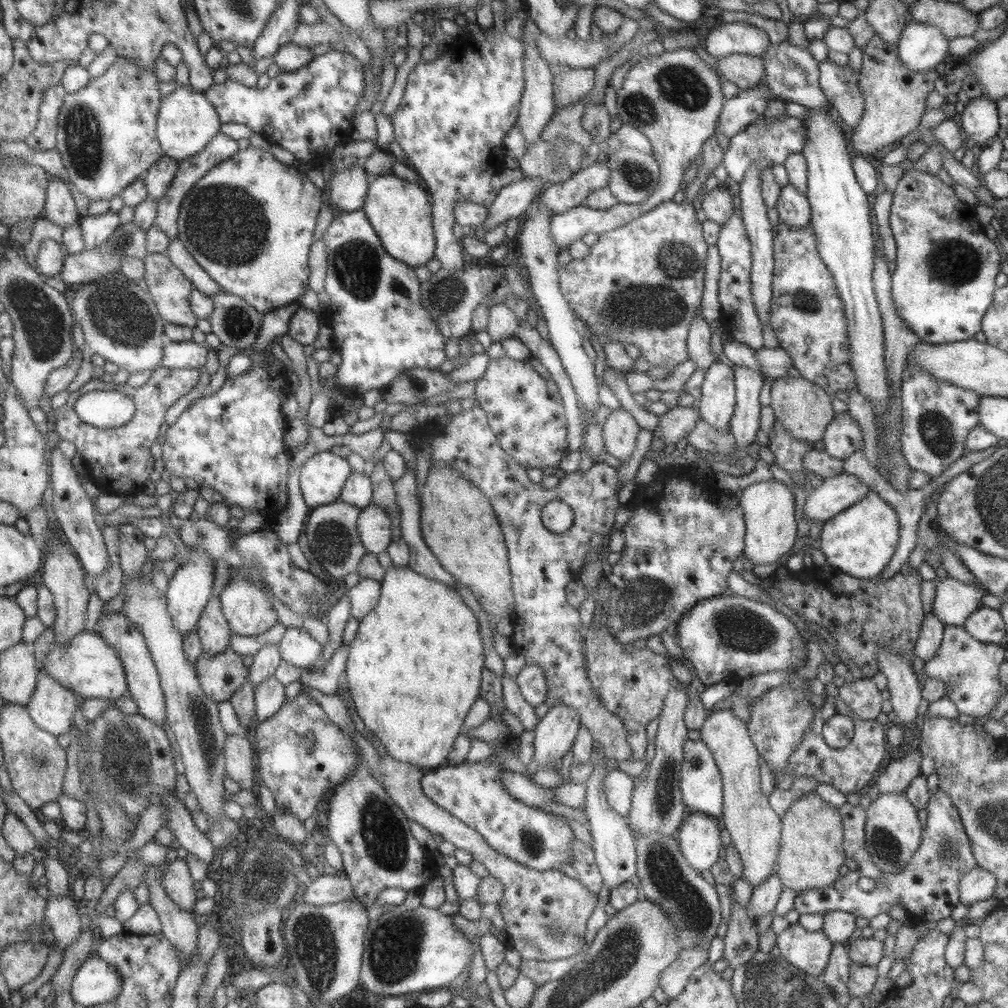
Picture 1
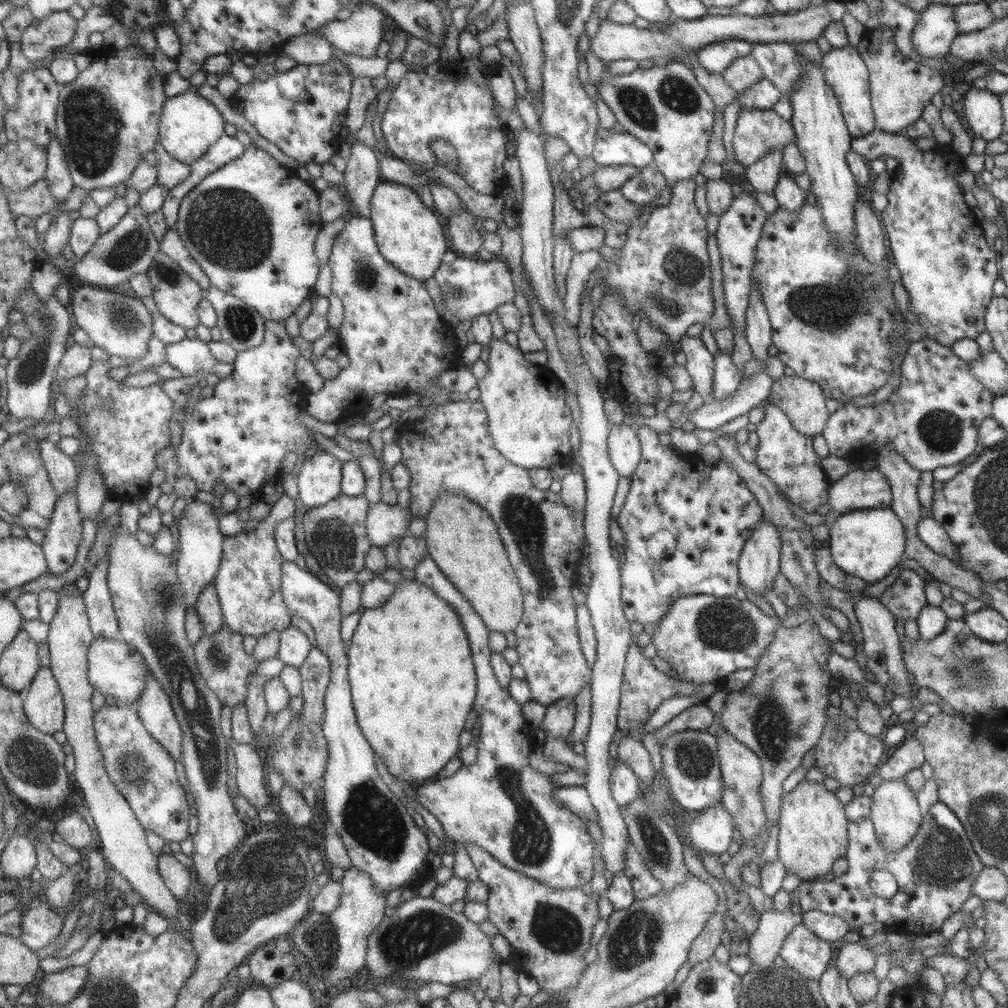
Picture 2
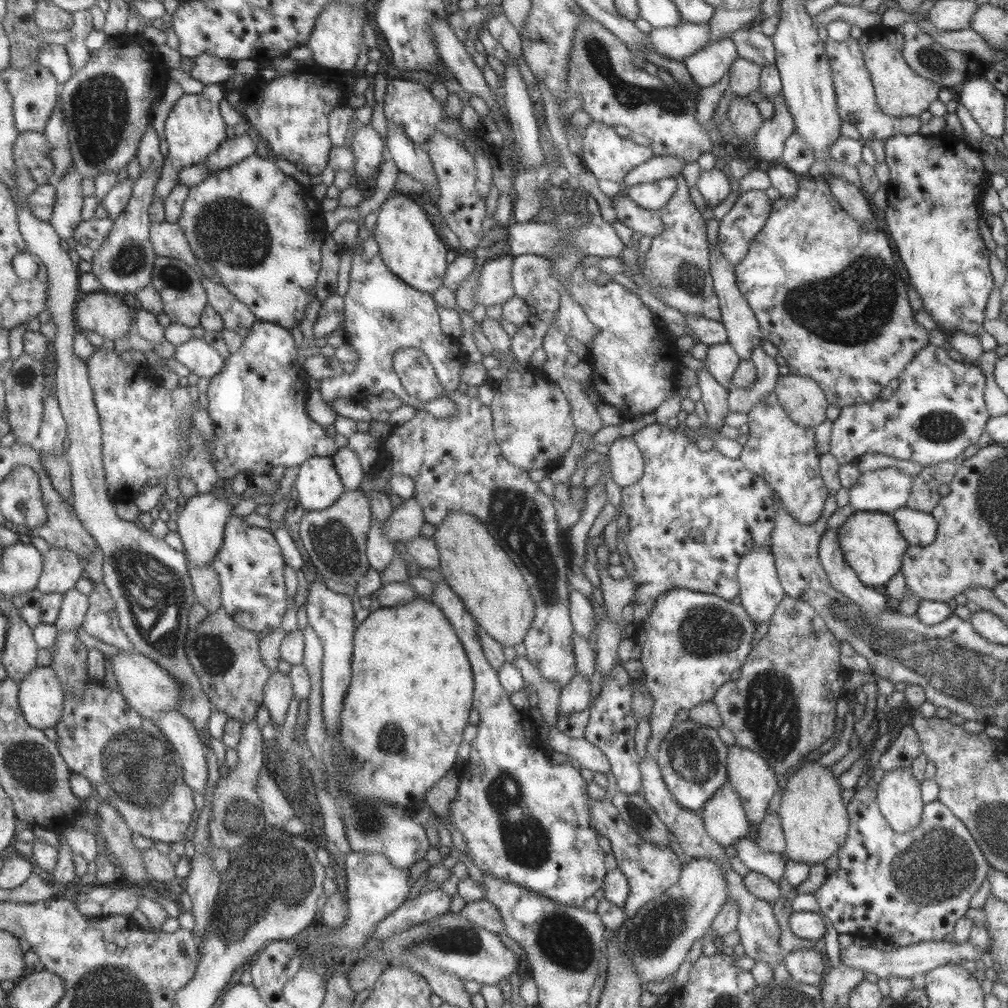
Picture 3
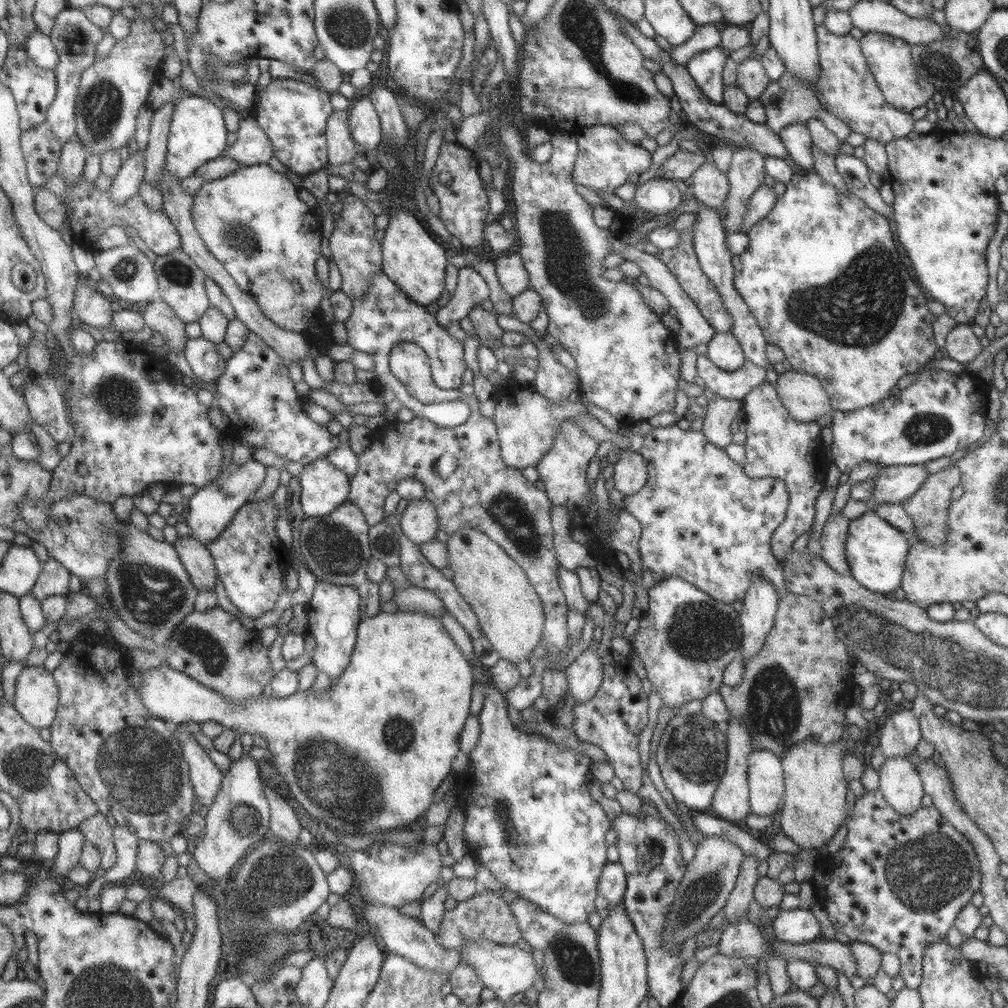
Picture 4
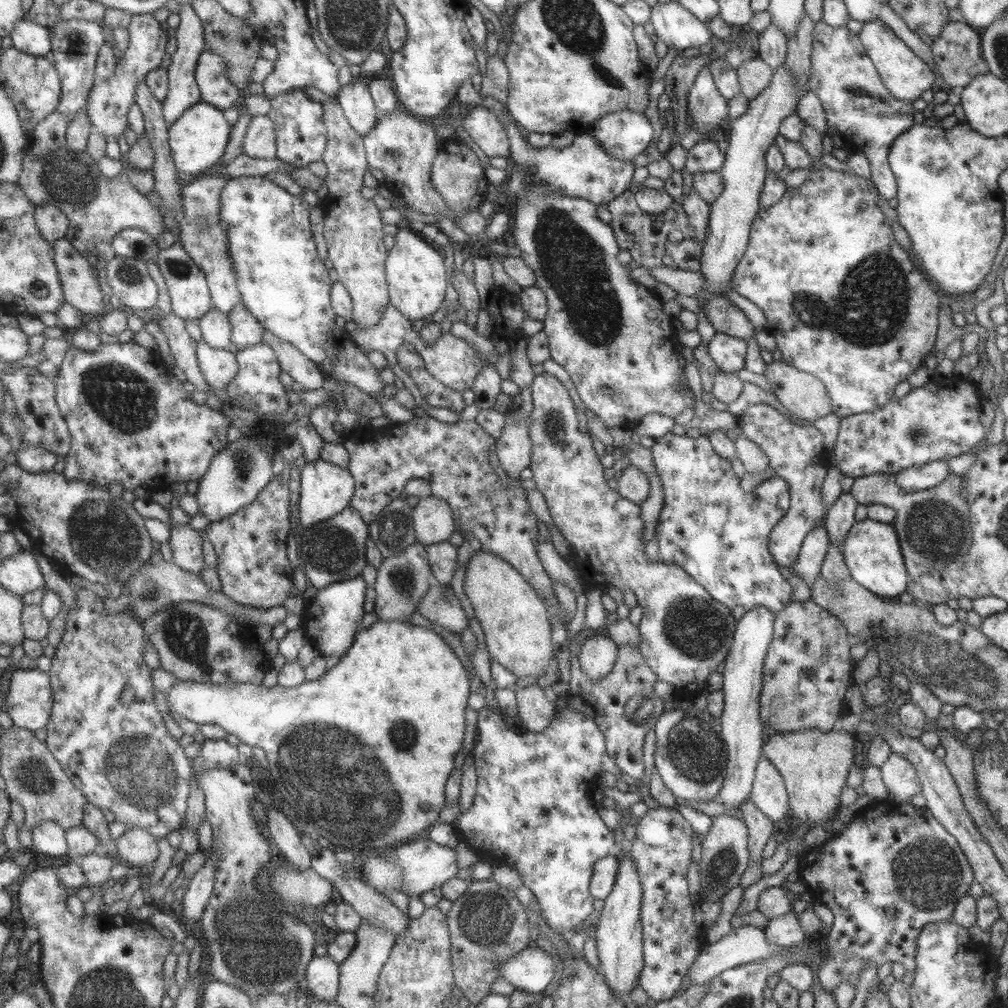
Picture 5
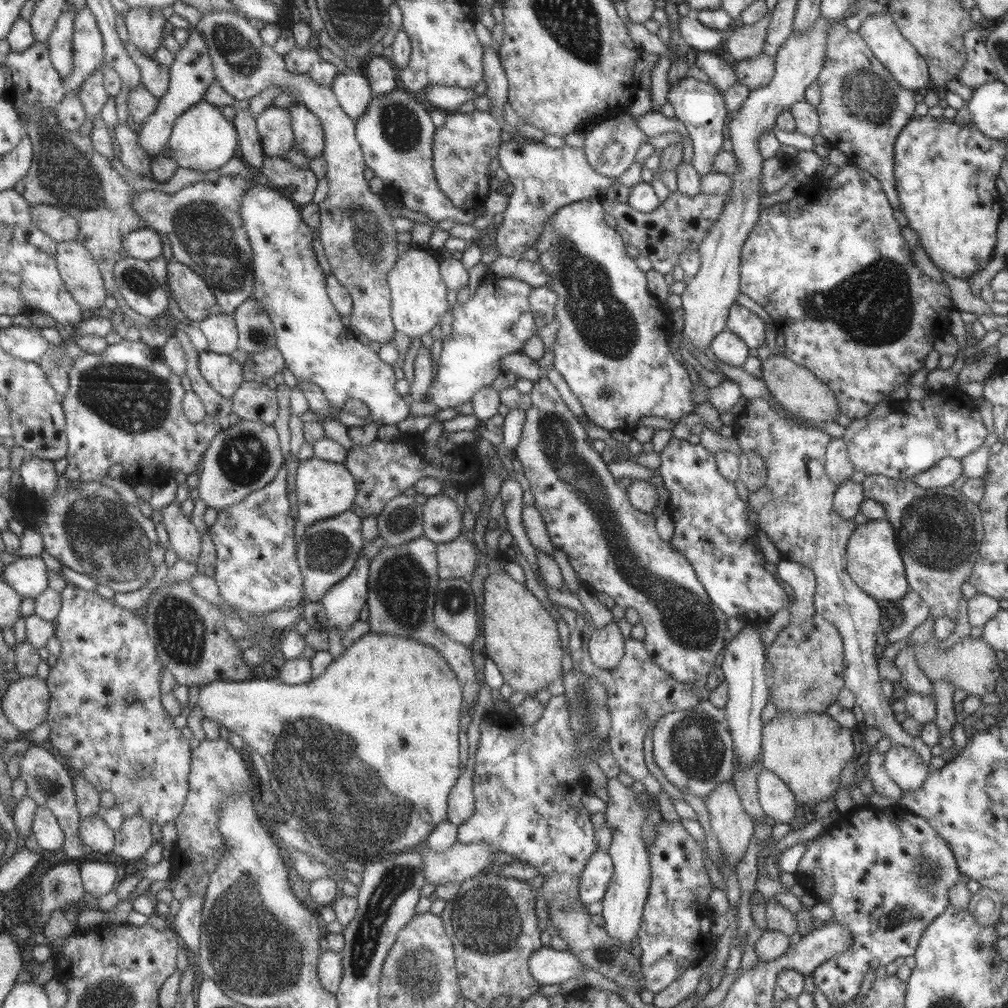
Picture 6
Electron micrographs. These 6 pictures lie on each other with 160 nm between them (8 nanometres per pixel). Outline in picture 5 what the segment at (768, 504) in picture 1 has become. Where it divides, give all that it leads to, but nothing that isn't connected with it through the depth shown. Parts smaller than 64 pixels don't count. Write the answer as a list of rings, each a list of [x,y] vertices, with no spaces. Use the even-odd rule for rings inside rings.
[[[762,606],[745,611],[736,621],[733,640],[723,661],[722,694],[724,706],[715,723],[720,726],[720,736],[728,753],[726,775],[717,796],[717,801],[727,808],[739,808],[743,800],[750,798],[754,772],[762,758],[761,720],[759,720],[759,695],[761,695],[761,670],[763,660],[772,639],[774,614]]]

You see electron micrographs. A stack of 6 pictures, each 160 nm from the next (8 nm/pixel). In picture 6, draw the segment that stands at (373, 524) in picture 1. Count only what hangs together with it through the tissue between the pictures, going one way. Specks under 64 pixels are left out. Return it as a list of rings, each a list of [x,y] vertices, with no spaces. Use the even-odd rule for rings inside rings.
[[[443,492],[421,500],[422,536],[434,543],[446,543],[460,534],[462,514]]]

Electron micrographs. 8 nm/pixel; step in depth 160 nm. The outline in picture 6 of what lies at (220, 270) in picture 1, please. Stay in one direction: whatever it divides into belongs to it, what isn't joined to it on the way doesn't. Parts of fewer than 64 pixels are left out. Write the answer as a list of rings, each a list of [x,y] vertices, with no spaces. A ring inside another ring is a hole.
[[[255,183],[241,197],[239,216],[243,224],[242,228],[247,234],[249,248],[253,252],[251,270],[254,273],[254,285],[249,297],[255,297],[269,314],[273,334],[275,334],[275,346],[283,357],[284,368],[296,378],[316,384],[332,404],[332,411],[338,412],[344,407],[348,398],[354,398],[368,406],[373,420],[380,425],[396,424],[407,418],[411,414],[411,409],[393,387],[396,380],[391,365],[385,364],[369,345],[361,344],[356,340],[355,333],[343,326],[341,316],[337,314],[329,300],[326,276],[317,263],[312,249],[311,242],[315,234],[307,224],[303,223],[301,214],[297,212],[292,201],[273,187],[265,188]]]

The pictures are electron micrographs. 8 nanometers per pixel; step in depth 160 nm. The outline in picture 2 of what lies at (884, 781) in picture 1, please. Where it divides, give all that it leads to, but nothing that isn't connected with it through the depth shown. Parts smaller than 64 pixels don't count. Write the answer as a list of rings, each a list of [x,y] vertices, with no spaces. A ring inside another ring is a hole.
[[[913,737],[907,738],[901,742],[901,746],[895,748],[895,752],[874,774],[883,781],[901,779],[909,769],[919,768],[923,761],[924,754],[919,742]]]

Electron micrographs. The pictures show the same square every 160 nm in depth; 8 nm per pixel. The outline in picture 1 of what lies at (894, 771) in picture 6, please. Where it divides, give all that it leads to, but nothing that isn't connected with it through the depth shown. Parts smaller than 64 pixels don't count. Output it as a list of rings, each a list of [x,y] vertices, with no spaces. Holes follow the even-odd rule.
[[[904,792],[899,794],[880,794],[872,800],[865,812],[865,842],[867,852],[871,855],[873,862],[881,873],[894,875],[903,868],[904,864],[909,862],[910,856],[916,851],[920,843],[921,824],[917,817],[917,812],[905,798]]]

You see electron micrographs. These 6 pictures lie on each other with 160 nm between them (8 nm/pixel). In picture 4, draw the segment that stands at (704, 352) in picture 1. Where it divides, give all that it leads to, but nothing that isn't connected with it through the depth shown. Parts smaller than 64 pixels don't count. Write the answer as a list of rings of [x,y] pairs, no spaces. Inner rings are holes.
[[[715,395],[715,399],[707,402],[705,406],[706,413],[702,419],[701,432],[711,444],[723,448],[731,442],[729,424],[742,408],[742,403]]]

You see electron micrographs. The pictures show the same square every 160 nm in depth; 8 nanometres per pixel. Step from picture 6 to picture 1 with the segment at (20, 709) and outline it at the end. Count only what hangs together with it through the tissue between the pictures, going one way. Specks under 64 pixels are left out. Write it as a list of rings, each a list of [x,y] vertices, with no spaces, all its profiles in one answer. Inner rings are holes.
[[[42,669],[38,678],[36,693],[28,705],[33,721],[36,722],[39,728],[51,732],[53,735],[68,734],[75,722],[74,715],[79,710],[79,696],[72,690],[65,688],[63,684],[59,684],[47,670]]]

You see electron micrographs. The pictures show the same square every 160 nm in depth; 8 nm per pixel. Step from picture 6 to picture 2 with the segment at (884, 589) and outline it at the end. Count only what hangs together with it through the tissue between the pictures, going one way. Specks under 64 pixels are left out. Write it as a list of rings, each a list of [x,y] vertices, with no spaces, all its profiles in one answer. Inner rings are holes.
[[[889,506],[841,513],[830,526],[828,536],[828,547],[835,564],[845,574],[857,576],[868,584],[885,578],[904,558],[904,530]]]

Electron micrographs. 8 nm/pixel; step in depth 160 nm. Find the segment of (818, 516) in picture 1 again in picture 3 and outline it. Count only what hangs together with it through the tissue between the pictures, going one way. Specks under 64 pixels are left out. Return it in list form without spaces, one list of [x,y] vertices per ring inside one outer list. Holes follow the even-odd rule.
[[[881,468],[861,472],[857,482],[848,489],[848,503],[855,511],[879,512],[891,514],[895,509],[907,506],[912,490],[912,478],[897,468]]]

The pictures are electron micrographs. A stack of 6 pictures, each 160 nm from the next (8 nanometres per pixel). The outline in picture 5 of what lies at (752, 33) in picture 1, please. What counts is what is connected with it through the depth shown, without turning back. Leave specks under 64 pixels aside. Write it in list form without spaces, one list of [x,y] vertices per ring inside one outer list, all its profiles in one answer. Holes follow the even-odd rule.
[[[705,64],[697,73],[687,95],[687,114],[692,120],[692,128],[701,139],[710,139],[728,115],[726,98],[719,94]]]

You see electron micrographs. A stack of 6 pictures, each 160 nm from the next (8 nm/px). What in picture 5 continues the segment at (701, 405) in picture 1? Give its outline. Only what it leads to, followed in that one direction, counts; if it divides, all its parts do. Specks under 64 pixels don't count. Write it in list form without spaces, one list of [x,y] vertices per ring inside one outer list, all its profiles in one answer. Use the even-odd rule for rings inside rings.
[[[715,331],[706,344],[706,349],[721,371],[734,373],[740,368],[744,368],[746,345],[745,340]]]

